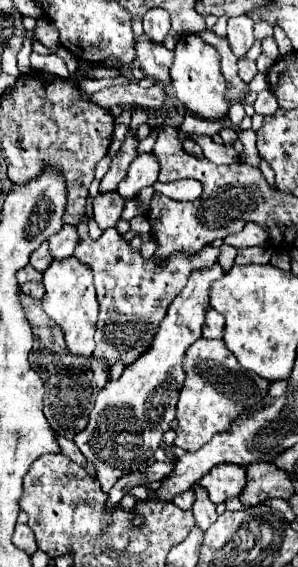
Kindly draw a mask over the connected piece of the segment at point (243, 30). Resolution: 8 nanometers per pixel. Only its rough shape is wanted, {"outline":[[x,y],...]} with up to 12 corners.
{"outline":[[228,18],[228,42],[236,58],[252,48],[252,20]]}

